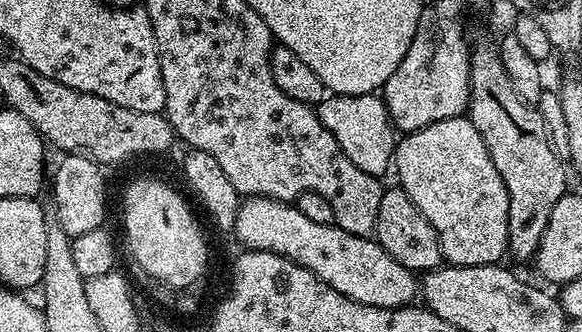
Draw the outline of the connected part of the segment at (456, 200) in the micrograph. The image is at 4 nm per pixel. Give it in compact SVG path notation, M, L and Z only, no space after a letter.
M460 115L456 118L432 122L432 126L424 126L415 132L405 133L405 135L397 141L394 149L392 168L395 173L398 171L397 183L406 191L408 198L412 198L412 202L416 202L420 214L424 214L424 218L428 218L428 222L432 222L432 226L438 235L438 241L442 247L442 254L447 265L463 268L464 266L497 264L503 259L501 257L502 255L507 255L510 247L510 239L508 238L508 190L504 186L500 174L496 174L496 166L492 164L492 158L488 154L488 146L484 146L484 138L480 138L480 130L476 130L476 126L469 118L465 115Z

